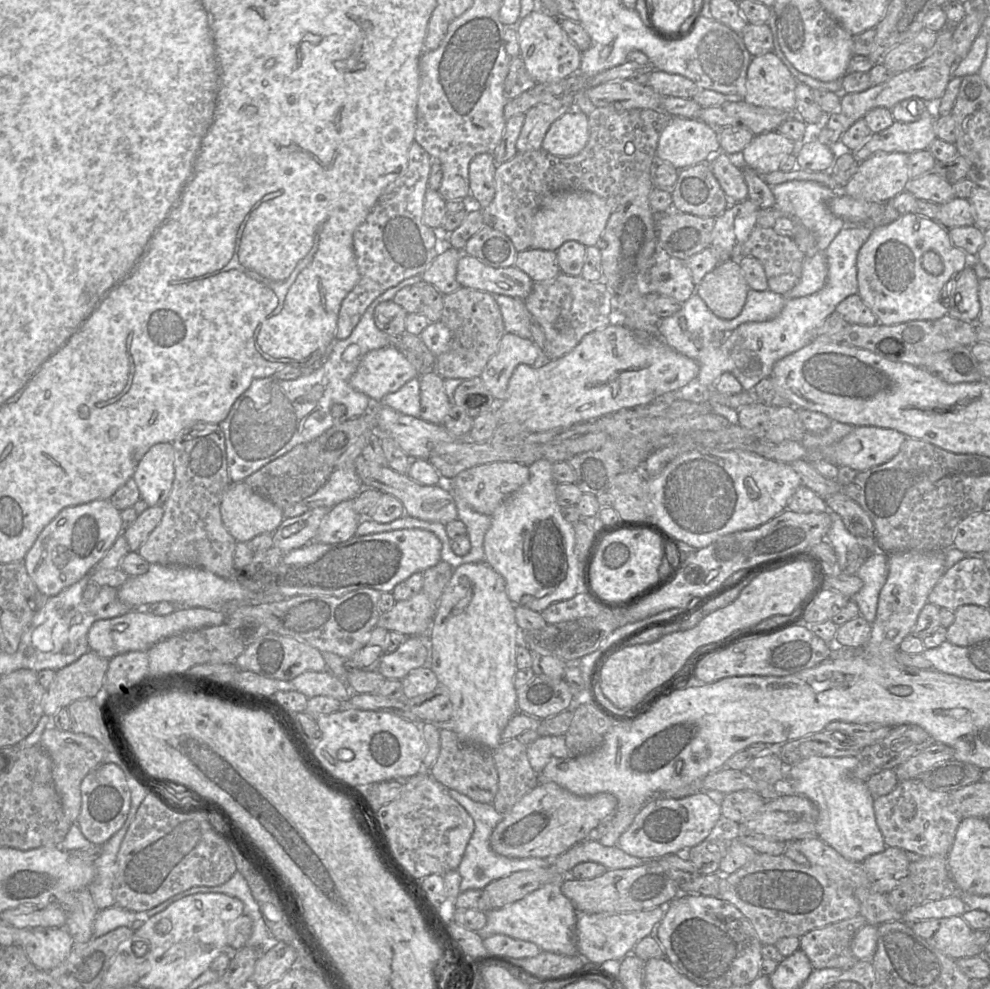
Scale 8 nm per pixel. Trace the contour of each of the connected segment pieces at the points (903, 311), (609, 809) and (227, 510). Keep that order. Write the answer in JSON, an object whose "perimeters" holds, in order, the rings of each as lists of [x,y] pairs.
{"perimeters":[[[[907,213],[892,223],[872,229],[857,256],[858,295],[876,315],[880,324],[894,325],[917,320],[936,320],[948,314],[942,303],[943,293],[956,276],[971,262],[971,258],[956,247],[949,229],[928,217]]],[[[540,782],[504,814],[491,833],[490,846],[509,858],[554,859],[586,840],[590,831],[612,815],[616,807],[617,798],[611,793],[578,796],[555,782]]],[[[244,481],[230,483],[223,494],[220,512],[225,528],[237,542],[246,543],[255,536],[264,533],[273,534],[284,520],[282,510],[279,507],[253,492]]]]}

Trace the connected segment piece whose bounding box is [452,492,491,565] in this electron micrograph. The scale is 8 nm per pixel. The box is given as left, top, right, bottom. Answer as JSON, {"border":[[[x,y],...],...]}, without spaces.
{"border":[[[452,492],[452,496],[457,508],[458,519],[466,526],[471,547],[466,555],[461,556],[460,565],[485,562],[483,542],[485,534],[491,526],[491,516],[474,511],[457,493]]]}

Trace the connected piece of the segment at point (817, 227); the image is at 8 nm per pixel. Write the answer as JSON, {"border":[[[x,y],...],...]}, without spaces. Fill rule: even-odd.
{"border":[[[792,180],[771,186],[775,198],[775,207],[783,214],[790,216],[806,227],[814,236],[816,251],[825,251],[836,235],[847,223],[835,216],[828,207],[828,201],[836,193],[831,188],[815,181]]]}

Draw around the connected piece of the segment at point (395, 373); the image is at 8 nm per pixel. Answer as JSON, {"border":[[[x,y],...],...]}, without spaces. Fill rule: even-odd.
{"border":[[[385,347],[365,354],[349,383],[354,390],[367,395],[372,402],[380,402],[385,395],[396,392],[409,380],[417,376],[417,370],[401,352]]]}

